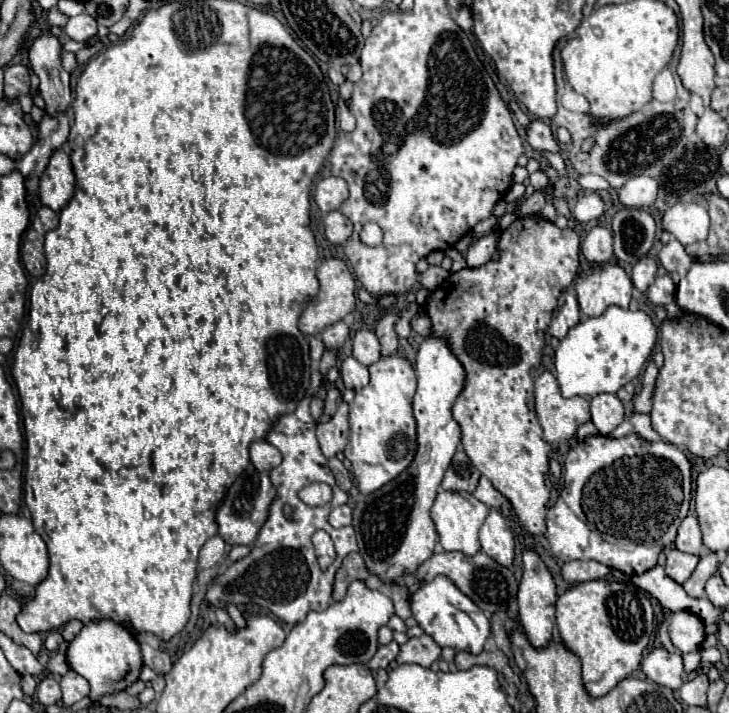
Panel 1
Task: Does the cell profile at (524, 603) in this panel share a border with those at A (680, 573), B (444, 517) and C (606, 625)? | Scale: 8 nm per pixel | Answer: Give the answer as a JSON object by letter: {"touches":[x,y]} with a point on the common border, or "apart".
{"A":"apart","B":"apart","C":{"touches":[554,608]}}

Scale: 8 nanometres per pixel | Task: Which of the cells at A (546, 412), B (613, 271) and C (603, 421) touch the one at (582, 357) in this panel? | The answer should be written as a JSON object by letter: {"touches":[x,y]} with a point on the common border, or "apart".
{"A":{"touches":[560,390]},"B":{"touches":[605,310]},"C":{"touches":[604,392]}}

